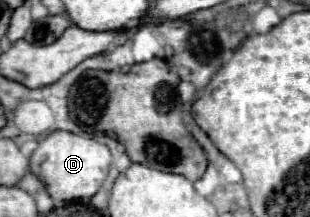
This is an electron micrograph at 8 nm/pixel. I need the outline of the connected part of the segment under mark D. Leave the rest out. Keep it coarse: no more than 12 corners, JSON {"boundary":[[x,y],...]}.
{"boundary":[[54,130],[18,136],[56,201],[90,199],[110,167],[104,143]]}

